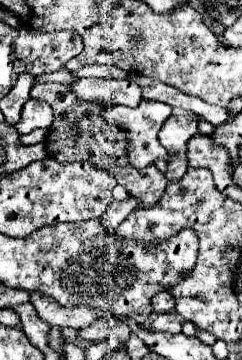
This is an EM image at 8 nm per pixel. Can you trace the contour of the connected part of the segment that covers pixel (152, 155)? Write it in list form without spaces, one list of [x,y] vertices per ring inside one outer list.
[[[143,99],[139,103],[139,107],[135,109],[127,109],[123,105],[111,105],[105,109],[105,117],[107,119],[113,119],[119,129],[123,129],[129,137],[127,141],[127,159],[129,159],[129,165],[137,167],[137,169],[143,169],[143,167],[149,167],[153,161],[157,159],[163,159],[163,161],[169,161],[171,159],[171,151],[167,151],[161,143],[159,143],[159,129],[161,125],[165,123],[165,119],[171,115],[171,107],[167,103],[161,103],[161,101],[151,101],[151,99]]]

